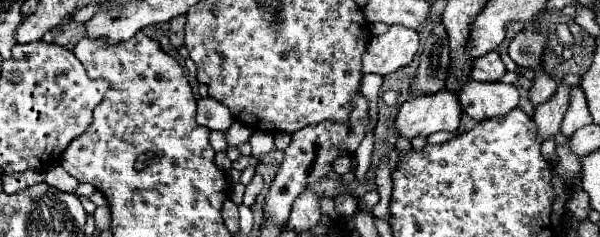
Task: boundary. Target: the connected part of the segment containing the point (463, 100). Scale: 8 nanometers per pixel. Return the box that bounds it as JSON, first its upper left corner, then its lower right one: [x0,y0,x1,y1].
[458,80,518,120]

